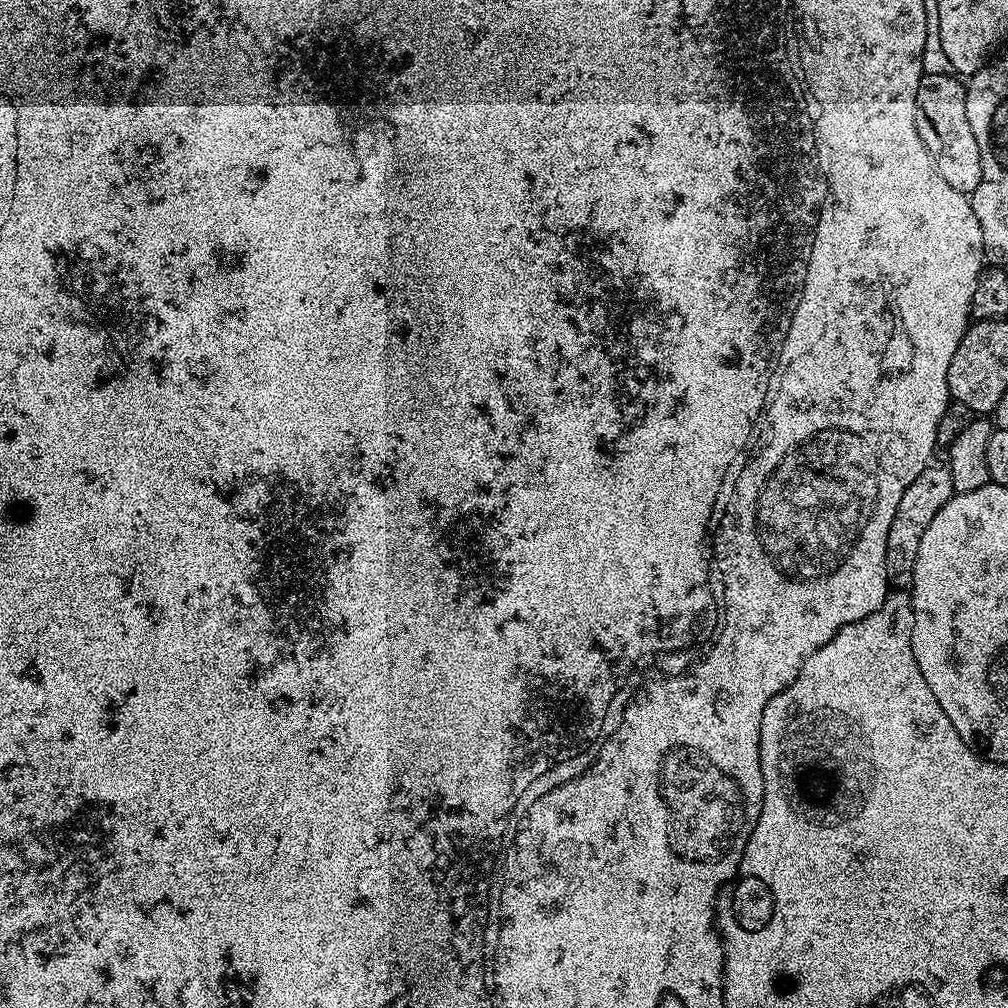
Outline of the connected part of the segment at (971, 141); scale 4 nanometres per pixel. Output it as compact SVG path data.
M955 75L921 76L916 95L916 125L922 142L926 142L926 150L930 150L930 158L934 158L934 166L938 166L938 174L942 174L954 190L970 194L982 178L982 154L966 114L967 93L967 87Z

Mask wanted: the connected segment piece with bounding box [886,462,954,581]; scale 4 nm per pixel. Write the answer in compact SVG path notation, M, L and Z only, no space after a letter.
M929 462L906 486L906 494L902 494L902 502L898 502L898 510L894 514L894 522L890 522L890 534L886 534L886 574L893 581L907 581L912 575L916 559L918 558L918 546L922 543L922 534L926 534L926 526L934 522L934 514L950 502L954 495L954 478L950 476L947 463Z

